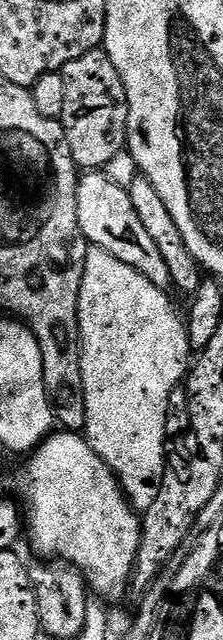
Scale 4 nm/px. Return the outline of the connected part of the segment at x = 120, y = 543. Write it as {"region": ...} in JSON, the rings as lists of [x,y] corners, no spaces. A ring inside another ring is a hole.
{"region":[[[56,430],[26,459],[27,468],[19,475],[18,498],[25,508],[25,523],[29,535],[31,531],[31,543],[36,553],[47,561],[73,565],[74,570],[82,572],[88,588],[100,595],[96,595],[100,600],[108,604],[117,602],[123,594],[128,594],[143,540],[140,512],[131,506],[119,476],[111,472],[101,457],[97,457],[82,434],[73,431]]]}

